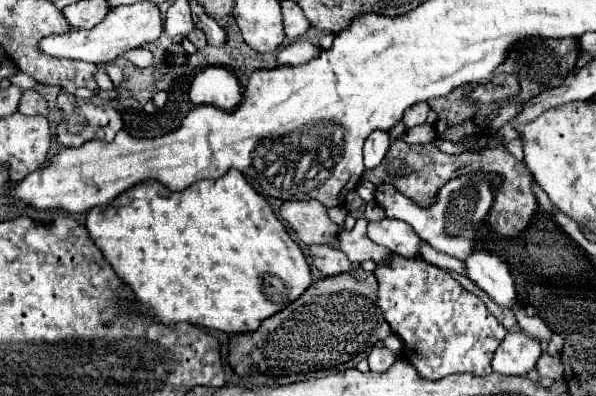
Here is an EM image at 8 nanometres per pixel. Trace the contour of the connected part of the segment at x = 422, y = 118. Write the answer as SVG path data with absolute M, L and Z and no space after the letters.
M427 102L413 104L413 106L405 112L405 116L403 116L403 124L405 124L407 128L413 128L425 123L429 110L431 110L431 106L429 106Z

